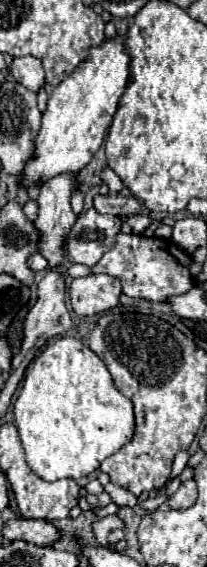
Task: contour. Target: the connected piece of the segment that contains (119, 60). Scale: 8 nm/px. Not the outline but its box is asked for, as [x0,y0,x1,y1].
[24,34,132,186]

